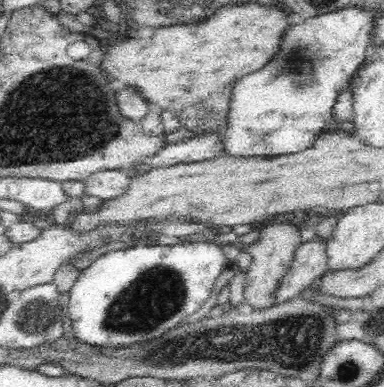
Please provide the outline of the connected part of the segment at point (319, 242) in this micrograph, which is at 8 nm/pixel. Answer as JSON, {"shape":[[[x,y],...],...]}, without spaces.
{"shape":[[[316,235],[312,241],[306,241],[294,251],[291,269],[284,275],[278,286],[278,303],[299,297],[300,289],[304,289],[314,278],[320,278],[327,267],[327,245],[326,238]]]}

